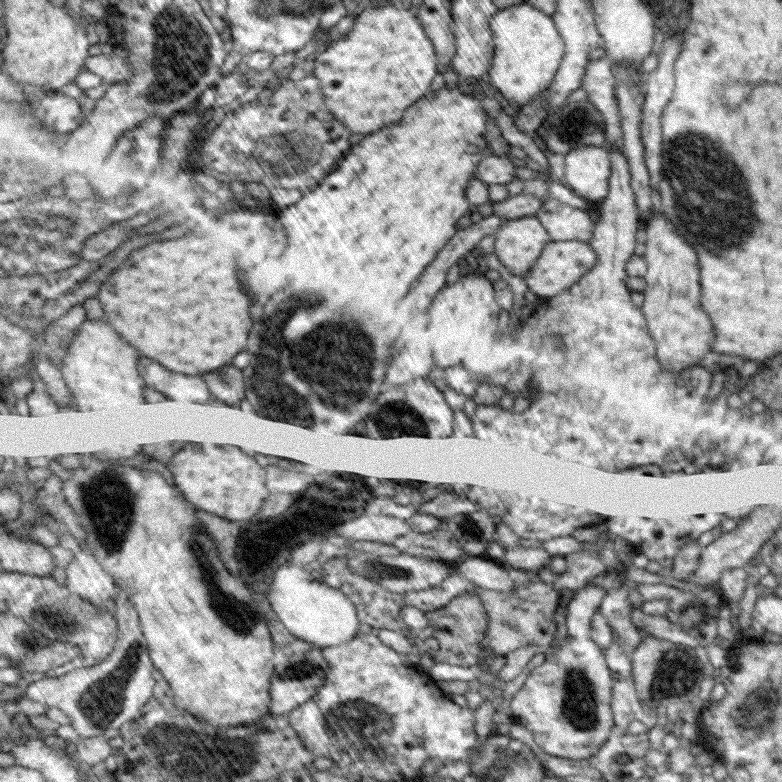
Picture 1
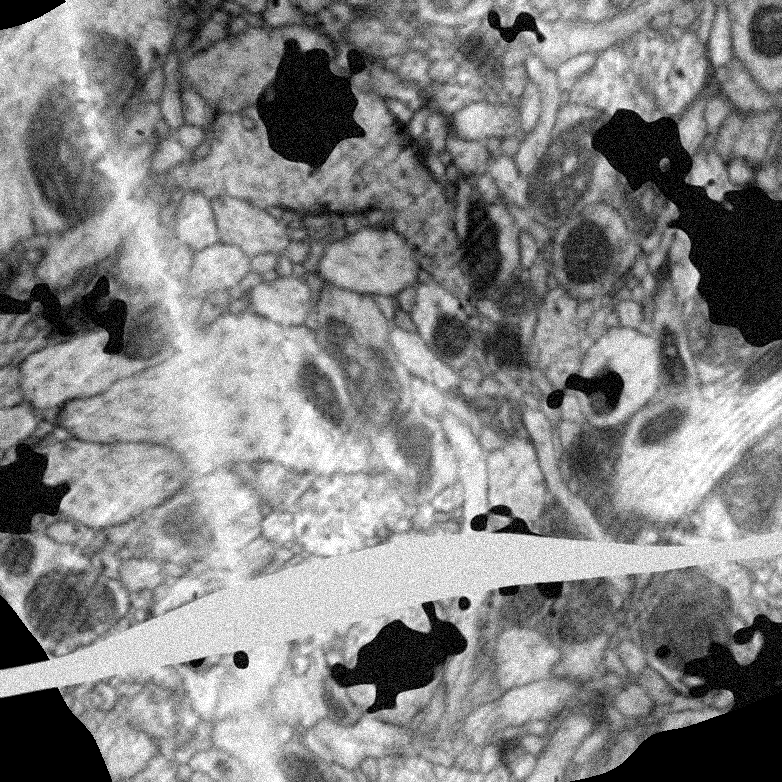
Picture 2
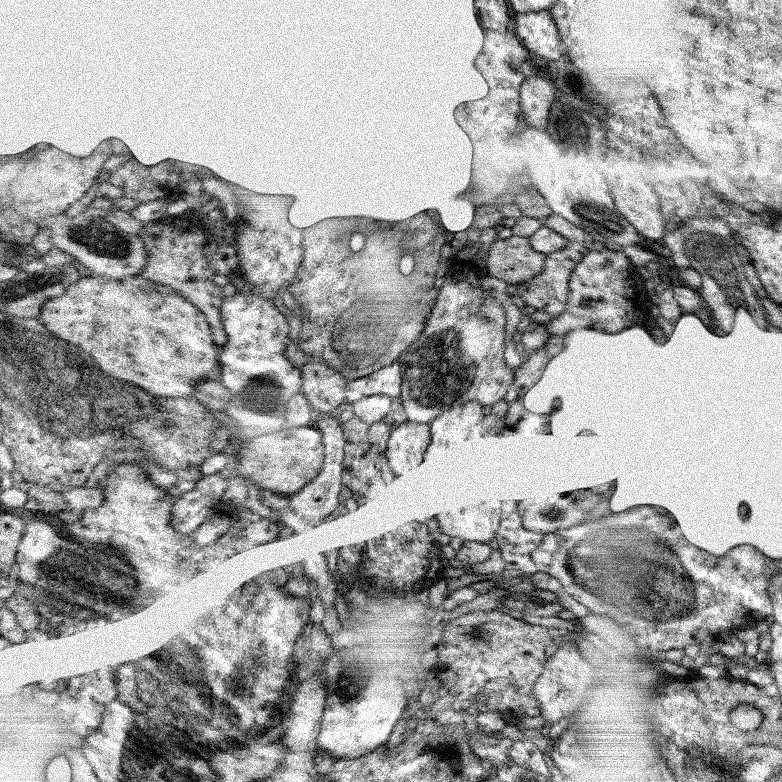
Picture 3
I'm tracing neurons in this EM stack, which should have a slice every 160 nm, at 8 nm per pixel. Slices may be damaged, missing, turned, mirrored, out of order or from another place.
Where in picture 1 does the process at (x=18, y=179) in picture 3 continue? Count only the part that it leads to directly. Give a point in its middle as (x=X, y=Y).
(x=47, y=47)

